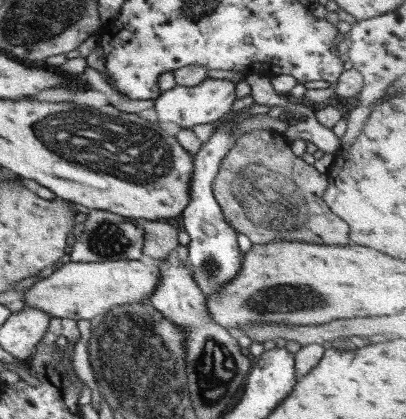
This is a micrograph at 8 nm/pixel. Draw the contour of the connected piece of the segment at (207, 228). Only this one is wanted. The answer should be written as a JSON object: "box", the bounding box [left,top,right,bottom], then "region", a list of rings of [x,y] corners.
{"box":[182,102,269,295],"region":[[[256,102],[248,107],[244,107],[236,118],[231,120],[222,120],[218,122],[213,130],[213,134],[208,141],[200,147],[194,158],[194,171],[190,188],[190,204],[182,212],[182,226],[184,231],[190,235],[190,243],[187,244],[188,260],[192,264],[192,275],[198,283],[198,287],[202,290],[202,294],[214,295],[224,283],[228,283],[238,271],[240,271],[240,263],[242,263],[243,253],[240,251],[237,242],[237,231],[226,222],[223,212],[213,196],[212,184],[219,172],[219,164],[221,160],[228,154],[228,150],[236,144],[236,126],[246,120],[246,118],[257,114],[264,114],[269,110],[268,106],[262,106]]]}

